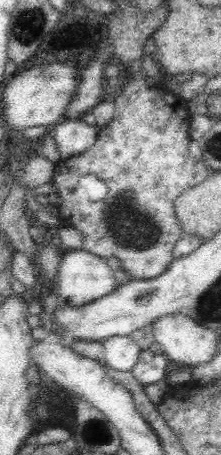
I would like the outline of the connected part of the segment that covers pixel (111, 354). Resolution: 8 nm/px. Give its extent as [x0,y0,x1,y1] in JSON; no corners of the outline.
[102,335,142,371]

